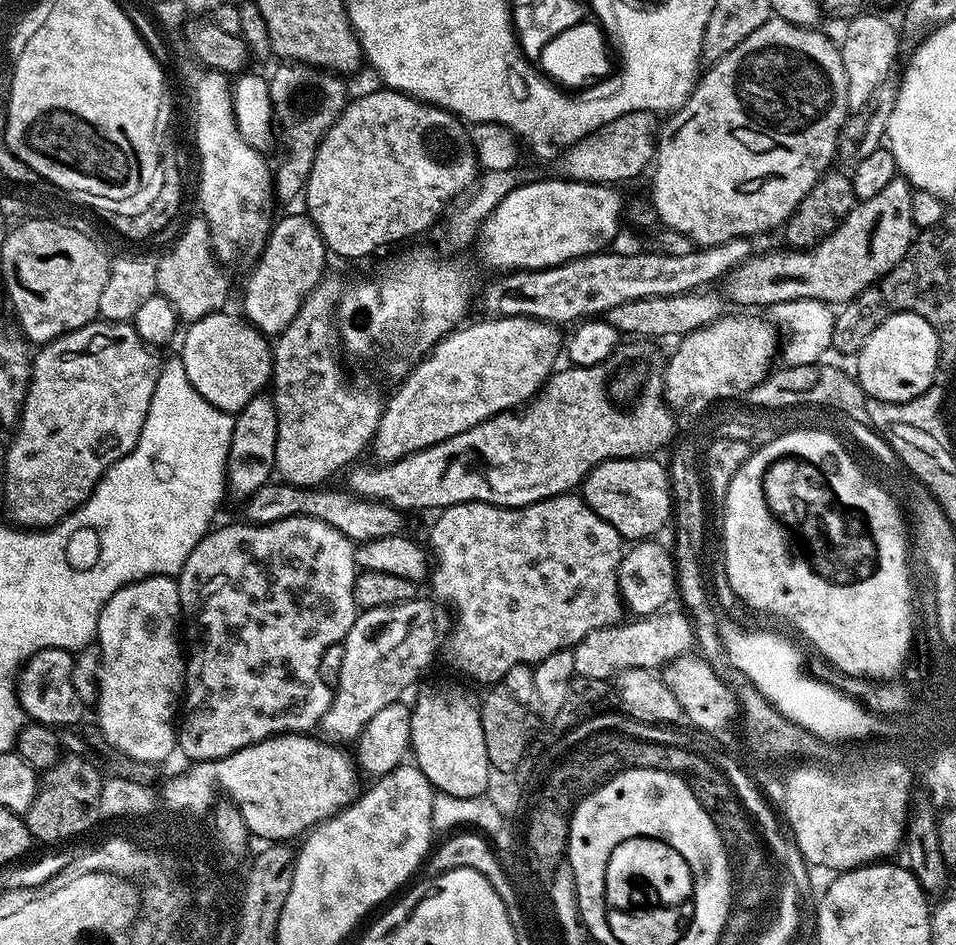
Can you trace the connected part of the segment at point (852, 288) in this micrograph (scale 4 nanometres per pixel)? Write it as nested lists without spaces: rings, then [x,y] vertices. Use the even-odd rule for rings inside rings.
[[[897,178],[874,198],[861,200],[844,221],[822,242],[803,250],[769,250],[742,262],[722,281],[727,299],[748,310],[764,310],[769,305],[798,299],[823,300],[840,306],[881,280],[908,252],[917,231],[912,193],[907,180]]]

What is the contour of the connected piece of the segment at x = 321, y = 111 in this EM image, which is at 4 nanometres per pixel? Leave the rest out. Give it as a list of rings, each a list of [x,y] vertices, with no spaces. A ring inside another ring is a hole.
[[[284,62],[279,65],[281,68],[277,70],[273,76],[270,76],[270,83],[268,89],[270,90],[270,96],[272,98],[272,110],[275,116],[275,119],[278,121],[278,128],[284,131],[284,140],[288,143],[288,157],[285,158],[284,161],[281,162],[280,165],[275,165],[274,168],[274,192],[277,197],[280,196],[284,200],[292,200],[301,195],[306,187],[306,181],[308,175],[310,174],[310,170],[312,169],[312,160],[316,157],[316,151],[318,150],[318,146],[321,142],[324,141],[324,135],[331,130],[333,126],[336,125],[336,120],[343,114],[344,108],[347,107],[348,101],[350,99],[350,93],[348,93],[348,88],[343,84],[341,77],[337,75],[337,73],[327,69],[327,68],[314,68],[310,64],[297,64],[295,62]]]

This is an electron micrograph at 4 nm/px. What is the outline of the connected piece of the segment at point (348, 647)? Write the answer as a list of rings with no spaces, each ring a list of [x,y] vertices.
[[[427,599],[365,608],[357,615],[342,641],[342,671],[338,673],[330,706],[318,725],[329,741],[355,741],[378,710],[397,703],[403,697],[400,695],[431,666],[436,651],[441,651],[449,635],[450,612],[443,603]]]

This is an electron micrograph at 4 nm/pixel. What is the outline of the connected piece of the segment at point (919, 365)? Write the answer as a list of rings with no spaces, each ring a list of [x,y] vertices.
[[[895,312],[886,318],[866,338],[862,350],[855,357],[854,376],[865,397],[882,402],[906,402],[923,394],[937,379],[940,363],[940,343],[934,326],[913,312]]]

